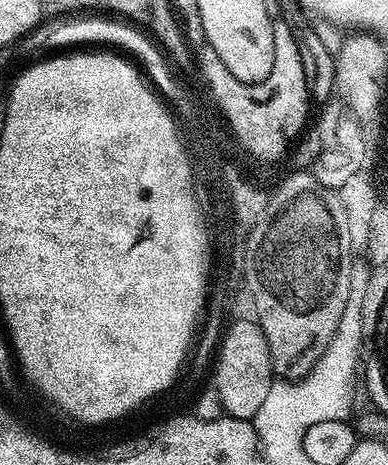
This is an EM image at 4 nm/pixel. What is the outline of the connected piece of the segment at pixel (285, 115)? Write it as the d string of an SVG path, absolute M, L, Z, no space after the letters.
M286 27L286 45L284 45L284 53L280 53L278 59L280 65L275 65L275 69L272 70L274 75L272 81L265 82L266 87L270 87L272 83L278 85L278 93L274 93L272 99L272 109L266 109L266 105L256 103L256 100L260 99L258 87L264 85L259 83L247 85L234 79L234 75L230 75L222 59L218 59L215 55L207 56L200 61L200 69L205 73L203 76L206 78L206 85L208 87L216 85L220 101L228 105L232 121L236 121L236 129L240 129L240 137L243 137L244 141L251 146L251 151L256 150L255 160L260 163L278 160L293 144L292 133L300 137L305 132L304 120L308 117L308 105L310 106L306 75L302 75L302 55L298 55L298 43L294 43L294 35L290 27Z

